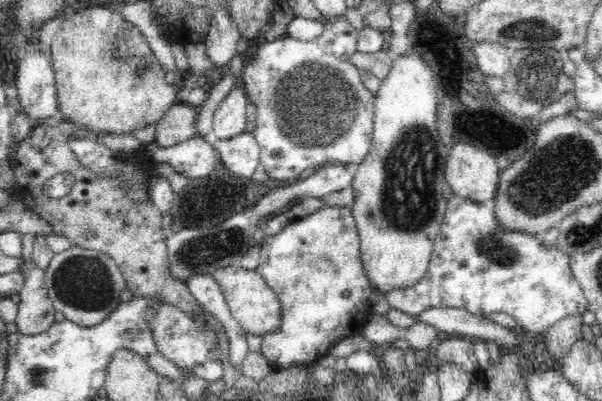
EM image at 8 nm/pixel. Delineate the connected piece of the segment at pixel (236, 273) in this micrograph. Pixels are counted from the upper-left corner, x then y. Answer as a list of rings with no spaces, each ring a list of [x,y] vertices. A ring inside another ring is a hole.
[[[240,265],[222,266],[213,271],[213,276],[224,294],[231,316],[245,332],[264,336],[274,333],[282,325],[282,301],[257,270],[244,269]]]

